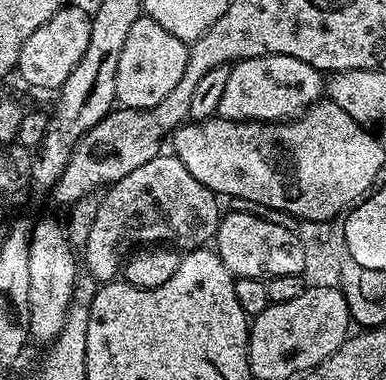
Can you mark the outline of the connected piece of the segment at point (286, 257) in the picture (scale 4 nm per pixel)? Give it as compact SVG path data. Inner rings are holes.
M227 214L219 220L219 227L213 239L213 249L221 256L221 264L229 268L235 278L269 279L277 276L302 274L305 268L305 255L301 240L297 240L290 225L270 222L255 214Z

